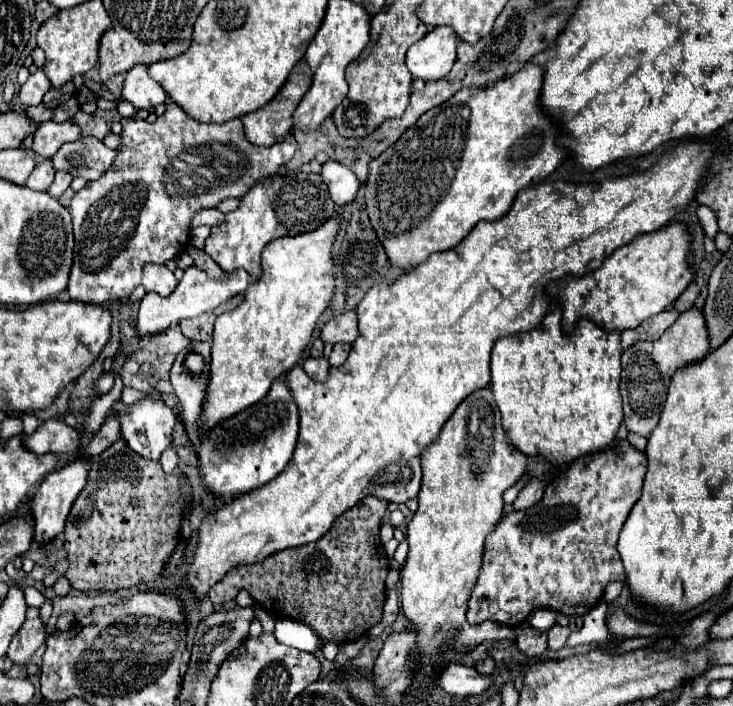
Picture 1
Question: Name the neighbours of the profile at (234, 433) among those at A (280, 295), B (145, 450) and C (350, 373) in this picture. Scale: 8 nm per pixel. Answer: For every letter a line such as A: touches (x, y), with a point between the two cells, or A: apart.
A: touches (246, 407)
B: apart
C: touches (293, 450)

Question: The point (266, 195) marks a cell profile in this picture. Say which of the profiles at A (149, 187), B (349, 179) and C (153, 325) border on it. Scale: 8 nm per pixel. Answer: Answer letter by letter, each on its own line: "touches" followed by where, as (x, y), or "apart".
A: touches (259, 180)
B: touches (329, 192)
C: touches (243, 269)

